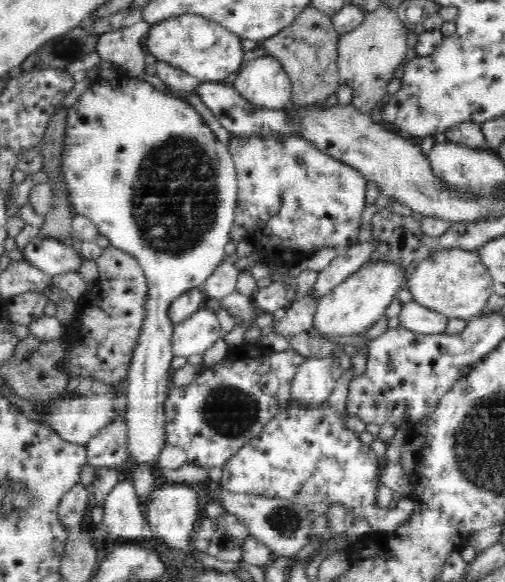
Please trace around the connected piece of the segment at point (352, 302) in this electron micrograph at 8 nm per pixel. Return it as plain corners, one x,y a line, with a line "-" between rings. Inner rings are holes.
366,263
353,276
344,280
333,293
317,302
309,335
317,341
365,336
367,330
385,316
385,309
395,300
396,293
400,289
401,273
395,265
379,263
371,267
369,263
-
315,335
319,337
314,338

